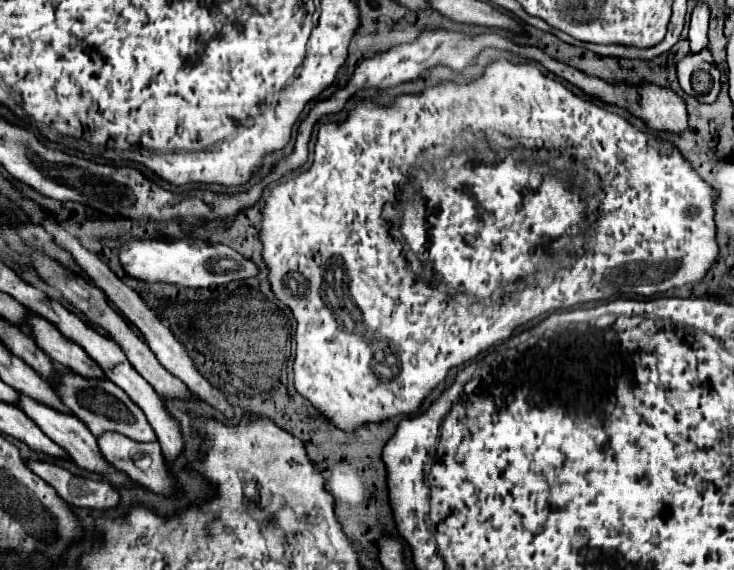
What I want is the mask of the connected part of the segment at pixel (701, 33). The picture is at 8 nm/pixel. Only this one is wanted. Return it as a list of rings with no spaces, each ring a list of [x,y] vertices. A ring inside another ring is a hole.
[[[699,1],[689,21],[689,41],[693,53],[707,47],[707,25],[709,25],[709,5],[705,1]]]

